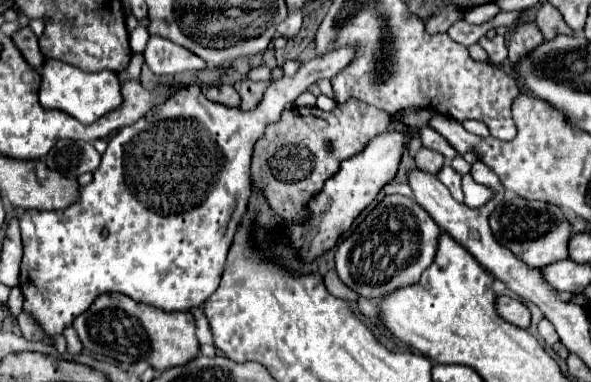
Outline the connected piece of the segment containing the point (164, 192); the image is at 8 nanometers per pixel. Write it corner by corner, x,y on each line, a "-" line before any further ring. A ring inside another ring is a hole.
346,47
346,49
338,49
338,51
332,51
332,53
324,55
324,57
316,57
312,61
304,63
294,77
284,77
280,81
272,81
272,85
266,89
262,101
254,109
250,109
250,111
244,111
240,107
226,107
226,105
220,105
216,101
210,101
200,91
200,87
188,85
188,87
182,87
180,91
176,91
164,103
154,105
148,111
148,115
144,115
142,119
138,119
134,125
128,125
128,127
120,129
108,141
108,149
102,155
100,169
94,171
94,177
92,177
90,185
80,187
78,201
74,201
66,209
58,209
58,211
36,211
36,209
32,209
32,211
26,211
20,217
20,231
22,231
22,245
24,245
24,257
22,257
22,269
20,269
20,287
22,287
22,293
24,293
24,311
32,313
32,317
38,321
38,325
48,335
58,335
80,313
84,313
100,293
108,293
108,291
124,293
124,295
132,297
134,301
140,301
140,303
158,307
158,309
162,309
166,313
172,313
172,311
190,311
192,307
200,307
218,289
218,283
222,279
224,263
226,263
226,255
228,255
228,247
230,247
230,241
226,239
228,223
230,223
230,219
232,219
232,215
236,211
238,213
246,211
248,199
252,195
252,185
250,185
250,157
252,157
254,143
264,135
264,131
266,131
268,125
280,121
280,115
286,109
286,105
292,105
298,99
298,95
302,95
316,79
322,79
322,77
330,79
332,75
336,75
340,69
344,69
344,65
350,63
352,57
354,57
354,49
-
104,229
108,229
108,235
106,237
102,237
102,231

